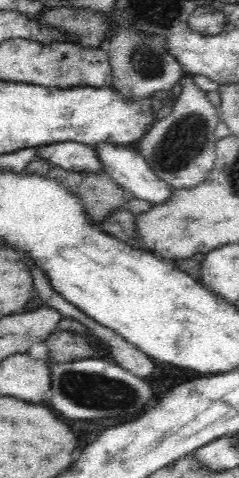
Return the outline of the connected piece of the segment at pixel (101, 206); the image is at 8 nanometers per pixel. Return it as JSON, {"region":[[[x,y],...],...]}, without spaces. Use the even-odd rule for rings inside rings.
{"region":[[[34,159],[28,163],[28,166],[24,169],[24,173],[35,173],[36,175],[42,175],[56,181],[59,185],[66,186],[72,193],[80,196],[84,207],[86,207],[86,215],[90,221],[93,221],[96,225],[100,225],[107,216],[116,212],[119,209],[126,209],[127,202],[133,199],[129,192],[126,192],[118,183],[115,183],[109,175],[99,171],[81,171],[73,172],[61,169],[59,166],[53,165],[51,162],[46,162],[41,159]]]}

